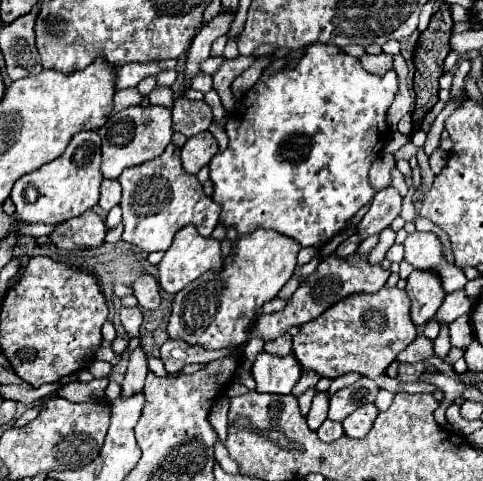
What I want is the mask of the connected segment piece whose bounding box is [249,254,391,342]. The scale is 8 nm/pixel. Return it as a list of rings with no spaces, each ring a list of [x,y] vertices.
[[[351,254],[351,260],[347,258],[337,258],[337,256],[327,256],[321,260],[321,264],[317,266],[317,270],[305,278],[301,282],[301,286],[297,288],[297,292],[287,300],[287,306],[279,312],[273,314],[261,314],[251,330],[249,330],[249,338],[263,338],[263,342],[271,342],[279,336],[283,336],[291,326],[303,326],[311,320],[315,320],[317,316],[321,316],[321,312],[325,312],[327,308],[331,308],[337,300],[343,300],[349,294],[367,294],[367,292],[377,292],[385,286],[387,278],[391,272],[383,270],[381,266],[371,266],[367,262],[367,256],[363,254]]]

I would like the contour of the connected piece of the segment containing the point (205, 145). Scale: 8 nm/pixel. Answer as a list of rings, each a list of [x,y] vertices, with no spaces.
[[[209,130],[199,132],[197,136],[191,136],[185,146],[181,148],[183,168],[189,174],[197,174],[203,166],[209,164],[209,160],[217,154],[217,140]]]

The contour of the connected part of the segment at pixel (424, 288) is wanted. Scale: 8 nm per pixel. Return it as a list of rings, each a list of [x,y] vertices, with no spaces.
[[[413,270],[407,278],[405,290],[411,298],[411,316],[417,326],[423,326],[427,320],[431,320],[445,298],[441,278],[433,270]]]

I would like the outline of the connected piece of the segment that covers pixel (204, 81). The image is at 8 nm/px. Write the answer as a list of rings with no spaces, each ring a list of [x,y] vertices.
[[[201,74],[201,76],[197,76],[195,80],[193,80],[193,84],[191,84],[195,90],[199,90],[199,92],[209,92],[211,88],[213,88],[213,78],[209,76],[209,74]]]

